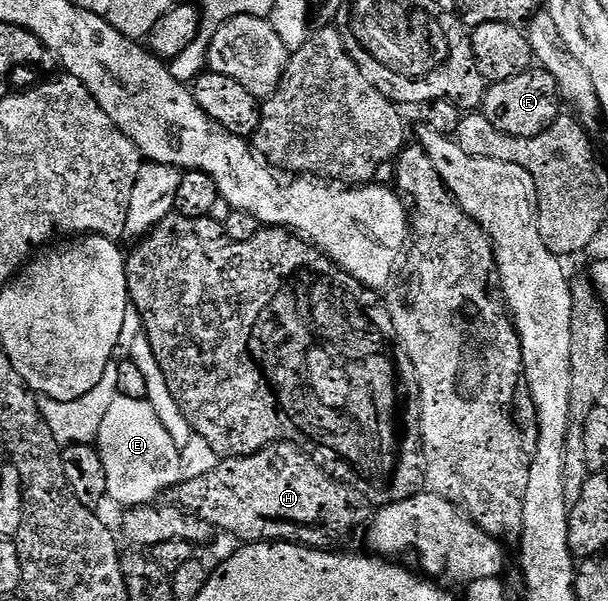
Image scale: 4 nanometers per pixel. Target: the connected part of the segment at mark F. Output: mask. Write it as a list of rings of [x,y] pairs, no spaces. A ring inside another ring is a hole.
[[[532,68],[509,80],[490,83],[483,93],[481,113],[497,132],[513,136],[516,140],[530,140],[545,133],[555,123],[561,114],[559,106],[561,107],[559,83],[549,71]]]

